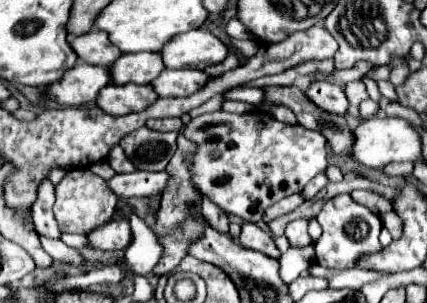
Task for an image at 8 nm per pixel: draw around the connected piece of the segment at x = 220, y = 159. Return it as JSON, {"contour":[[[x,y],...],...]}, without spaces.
{"contour":[[[261,111],[235,115],[235,113],[205,113],[195,119],[191,119],[183,135],[199,145],[197,153],[191,157],[191,171],[193,171],[193,183],[201,191],[203,197],[209,197],[213,203],[217,203],[221,209],[225,209],[229,215],[237,215],[243,221],[249,223],[261,223],[265,209],[279,199],[293,195],[297,191],[303,191],[303,187],[321,171],[327,167],[327,141],[321,133],[305,129],[301,125],[287,125],[277,121],[273,115]]]}

